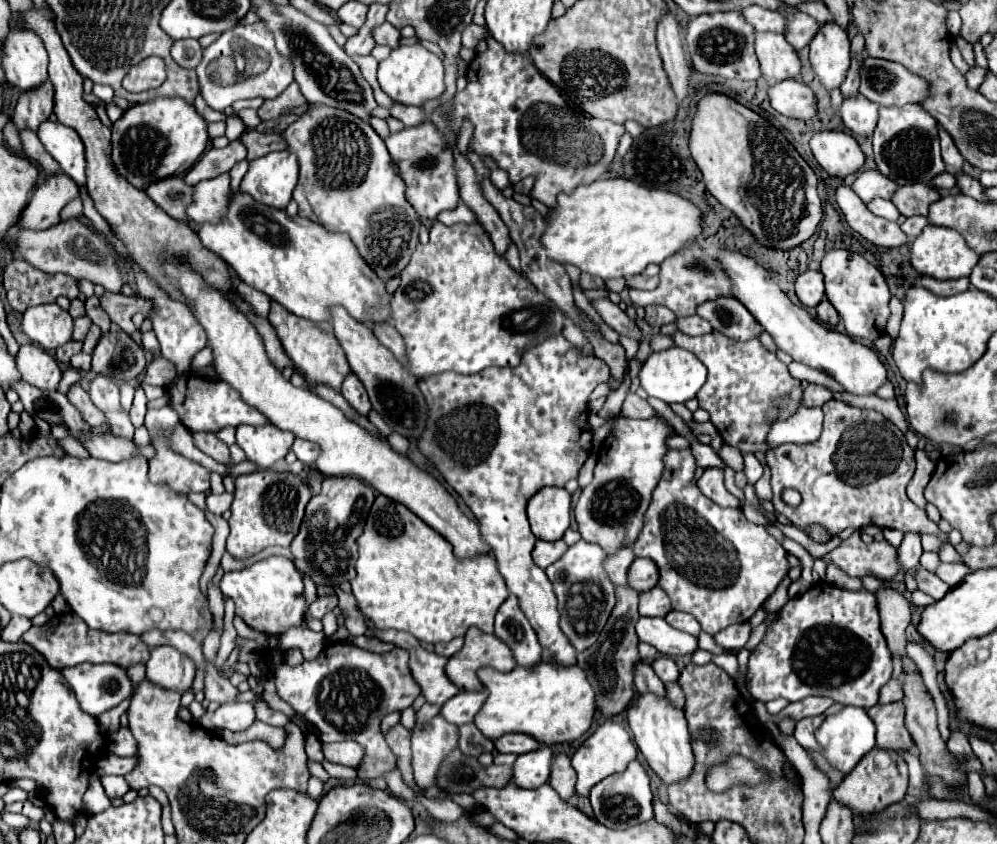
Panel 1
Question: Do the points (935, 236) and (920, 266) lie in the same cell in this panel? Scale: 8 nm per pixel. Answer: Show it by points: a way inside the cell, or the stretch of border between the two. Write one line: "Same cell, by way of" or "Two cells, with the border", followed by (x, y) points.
Same cell, by way of (929, 259)

